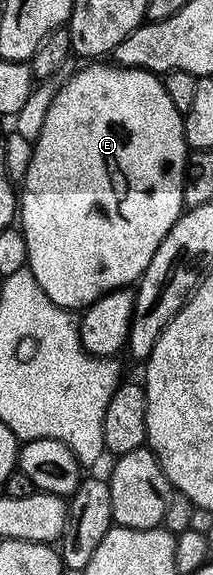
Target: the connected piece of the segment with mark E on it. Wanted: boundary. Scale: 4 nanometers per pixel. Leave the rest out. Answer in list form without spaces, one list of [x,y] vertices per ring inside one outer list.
[[[94,61],[89,65],[83,66],[75,75],[69,76],[66,83],[58,90],[56,97],[52,101],[52,105],[48,109],[48,117],[44,117],[44,129],[40,129],[38,138],[33,140],[32,147],[34,152],[30,155],[30,164],[26,167],[26,180],[20,183],[20,230],[26,236],[26,261],[28,269],[32,273],[32,277],[36,277],[36,281],[40,285],[40,289],[44,289],[44,293],[57,307],[64,307],[67,309],[85,309],[91,303],[95,303],[100,297],[104,297],[104,293],[115,291],[121,287],[130,287],[137,284],[138,280],[142,278],[144,269],[148,269],[148,265],[152,261],[152,253],[156,253],[156,249],[160,249],[160,241],[164,241],[166,234],[172,229],[172,225],[180,218],[184,210],[182,202],[182,190],[184,189],[184,181],[186,180],[186,161],[188,158],[188,148],[186,146],[186,138],[184,137],[184,125],[182,120],[184,118],[183,112],[176,109],[176,105],[172,105],[172,101],[168,97],[168,93],[164,93],[164,85],[161,78],[155,72],[145,71],[139,67],[119,67],[111,65],[106,61]]]

